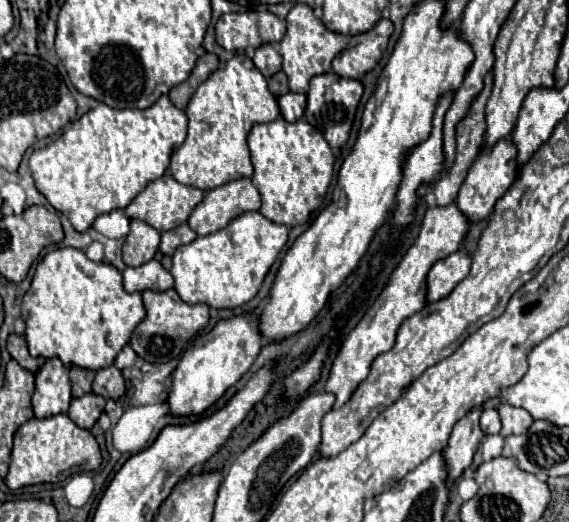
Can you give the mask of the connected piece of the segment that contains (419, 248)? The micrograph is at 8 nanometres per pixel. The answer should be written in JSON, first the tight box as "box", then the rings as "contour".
{"box":[325,204,469,408],"contour":[[[449,204],[443,208],[435,206],[435,208],[427,210],[417,240],[405,252],[399,266],[393,270],[385,290],[379,294],[379,298],[373,302],[373,306],[365,312],[361,322],[345,336],[345,340],[337,352],[337,358],[333,360],[329,380],[325,384],[325,392],[335,394],[333,408],[341,408],[351,398],[351,394],[357,390],[357,386],[369,376],[373,360],[379,354],[393,348],[397,330],[403,324],[403,320],[407,320],[409,316],[413,316],[415,312],[419,312],[425,306],[425,292],[427,292],[425,278],[427,278],[429,268],[433,266],[433,262],[447,258],[449,254],[459,250],[459,244],[463,240],[467,226],[469,226],[467,218],[457,210],[455,204]]]}

